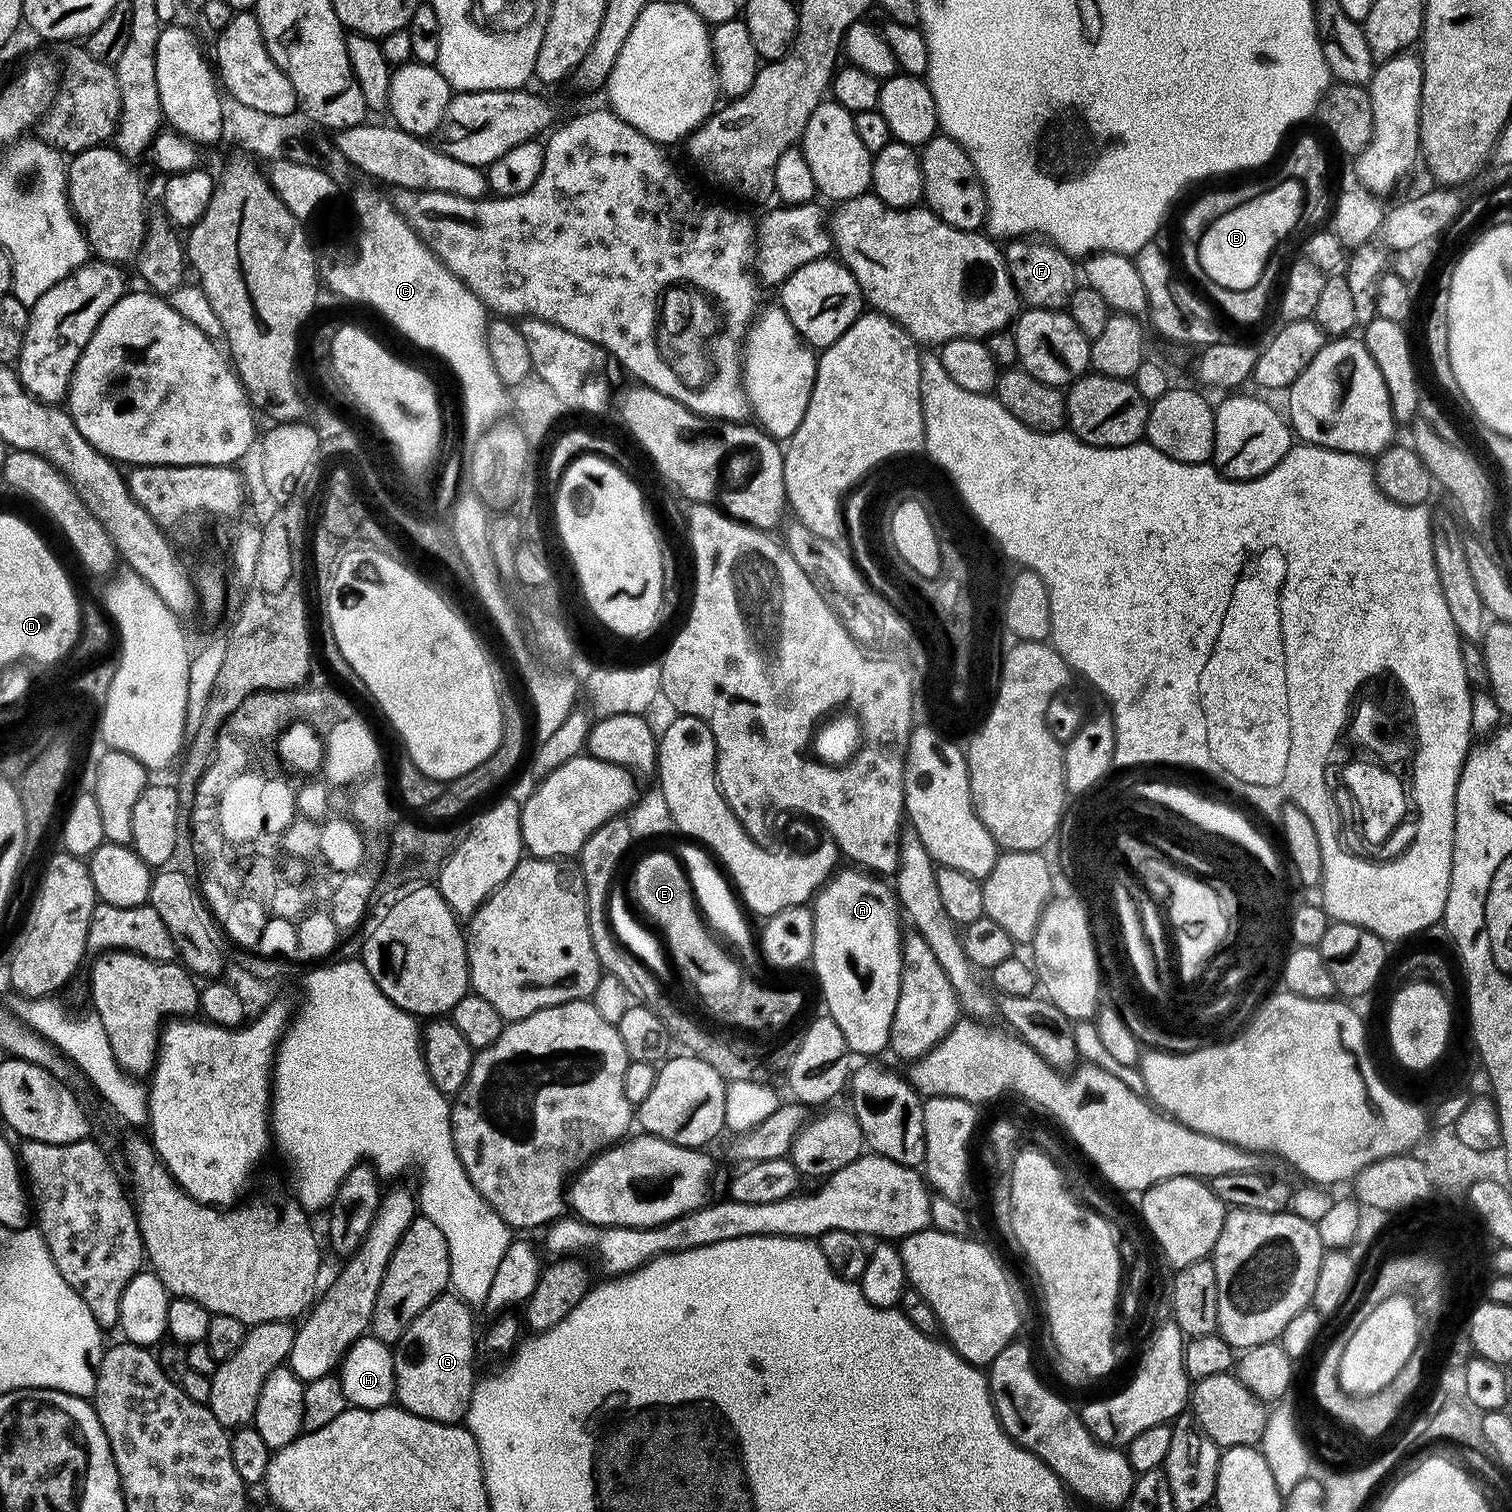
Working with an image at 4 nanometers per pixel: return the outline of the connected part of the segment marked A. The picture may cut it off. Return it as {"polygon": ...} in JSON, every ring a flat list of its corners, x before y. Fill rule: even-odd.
{"polygon":[[856,866,841,867,829,879,828,883,816,893,810,907,814,918,814,946,810,968,816,971,816,980,820,983,820,992,824,995,827,1015,841,1027,849,1053,856,1052,860,1058,876,1058,883,1048,890,1044,890,1029,894,1018,892,1004,898,1006,896,989,896,972,904,973,904,961,896,964,896,945,902,942,900,920,902,912,898,907,895,891,883,884,883,879,869,874],[864,972,868,976,876,976,876,980,864,980]]}

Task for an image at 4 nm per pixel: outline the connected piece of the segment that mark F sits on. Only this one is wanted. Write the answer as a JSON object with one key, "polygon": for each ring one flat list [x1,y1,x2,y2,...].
{"polygon":[[1016,238,1007,243,1005,256,1015,288,1029,307,1063,311,1071,305,1080,274,1068,253,1042,238]]}

